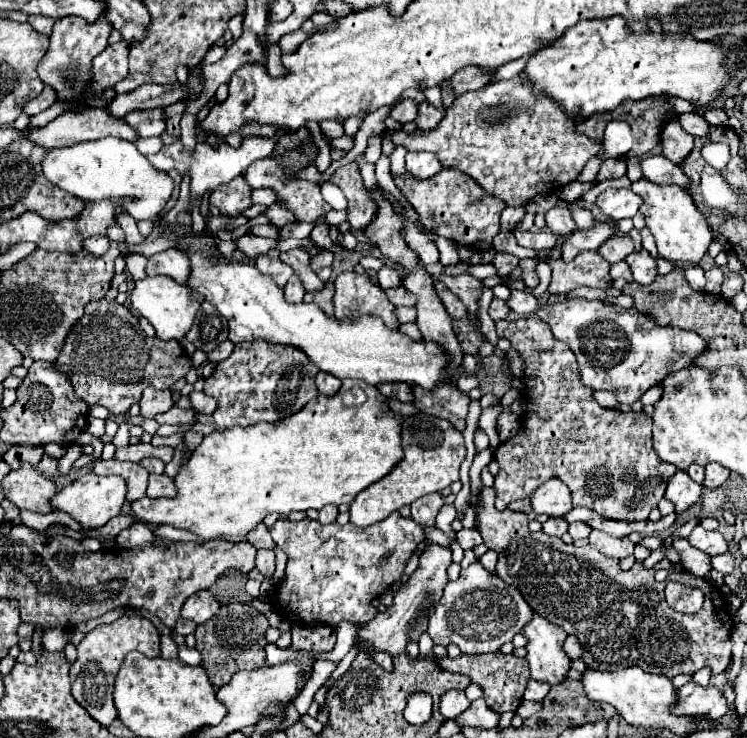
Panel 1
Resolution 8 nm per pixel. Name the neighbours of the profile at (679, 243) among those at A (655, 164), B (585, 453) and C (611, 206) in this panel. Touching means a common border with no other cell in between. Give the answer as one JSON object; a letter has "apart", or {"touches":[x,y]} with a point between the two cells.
{"A":{"touches":[664,183]},"B":"apart","C":{"touches":[639,196]}}

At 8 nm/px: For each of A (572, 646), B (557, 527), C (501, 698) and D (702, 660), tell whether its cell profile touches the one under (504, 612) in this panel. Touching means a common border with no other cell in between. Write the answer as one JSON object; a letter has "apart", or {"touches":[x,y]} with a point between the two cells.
{"A":"apart","B":"apart","C":{"touches":[480,653]},"D":{"touches":[517,590]}}

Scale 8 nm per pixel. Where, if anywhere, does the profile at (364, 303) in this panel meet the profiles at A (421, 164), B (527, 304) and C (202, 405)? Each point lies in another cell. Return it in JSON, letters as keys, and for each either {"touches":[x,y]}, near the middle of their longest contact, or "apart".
{"A":"apart","B":"apart","C":"apart"}

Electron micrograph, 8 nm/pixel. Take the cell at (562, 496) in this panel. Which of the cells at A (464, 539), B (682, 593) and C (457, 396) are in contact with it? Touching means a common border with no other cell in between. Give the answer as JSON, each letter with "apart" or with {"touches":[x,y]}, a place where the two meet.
{"A":"apart","B":"apart","C":"apart"}

